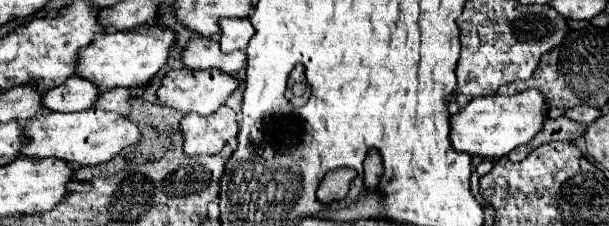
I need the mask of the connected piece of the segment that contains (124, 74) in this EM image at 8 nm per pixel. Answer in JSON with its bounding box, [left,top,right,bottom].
[78,24,176,90]

